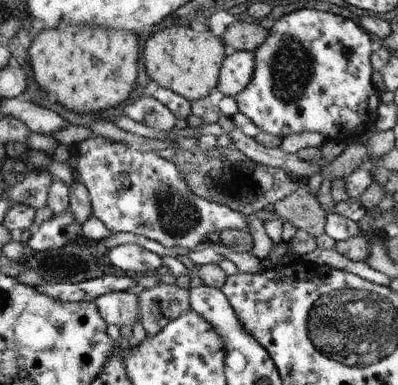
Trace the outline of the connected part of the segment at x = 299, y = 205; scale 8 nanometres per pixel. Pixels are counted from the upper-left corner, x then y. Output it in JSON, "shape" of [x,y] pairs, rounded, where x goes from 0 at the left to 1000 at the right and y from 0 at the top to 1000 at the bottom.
{"shape":[[[771,486],[736,496],[683,543],[714,579],[731,579],[744,595],[771,600],[784,616],[817,608],[822,553],[804,538],[794,506],[776,501]]]}

